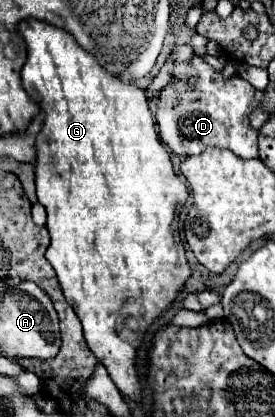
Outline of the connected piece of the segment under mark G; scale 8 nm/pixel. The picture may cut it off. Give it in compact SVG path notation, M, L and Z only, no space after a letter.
M24 19L18 23L18 33L26 43L26 63L20 71L22 77L22 87L24 91L38 103L38 107L44 111L44 121L42 121L42 129L36 135L36 195L38 195L38 203L44 205L44 209L48 211L48 221L46 221L46 229L50 233L50 247L46 251L46 259L48 263L54 267L60 287L64 291L66 301L72 305L72 309L76 311L82 327L84 327L84 339L88 343L88 347L92 349L92 353L96 355L96 359L106 367L108 375L112 377L114 385L128 395L134 401L140 401L140 383L136 377L136 369L134 369L134 359L136 359L136 349L142 341L142 335L146 333L148 325L174 301L174 297L178 295L178 291L184 287L186 279L190 277L190 267L184 255L184 247L180 243L179 236L179 218L177 214L178 205L184 203L188 199L188 189L186 185L178 179L178 175L174 173L172 161L168 151L162 147L158 133L156 133L156 123L150 111L150 101L144 93L144 89L140 89L136 83L124 81L118 75L108 73L104 67L100 67L100 63L96 63L94 55L88 55L86 49L82 49L74 35L70 31L64 31L64 27L56 27L50 23L44 23L40 19Z

